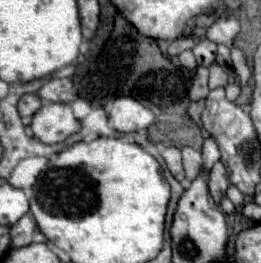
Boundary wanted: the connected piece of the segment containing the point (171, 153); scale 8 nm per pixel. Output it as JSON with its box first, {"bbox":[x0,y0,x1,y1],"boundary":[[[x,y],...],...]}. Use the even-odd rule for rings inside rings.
{"bbox":[162,148,184,182],"boundary":[[[166,148],[162,152],[162,158],[166,162],[166,168],[170,170],[170,174],[182,182],[184,180],[184,168],[182,168],[182,158],[180,158],[180,150],[178,148]]]}

